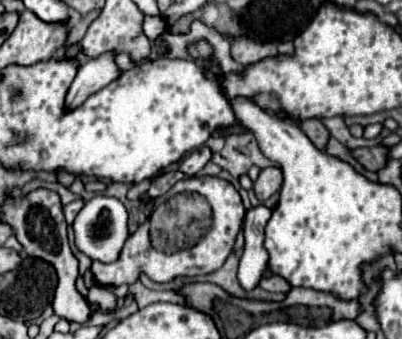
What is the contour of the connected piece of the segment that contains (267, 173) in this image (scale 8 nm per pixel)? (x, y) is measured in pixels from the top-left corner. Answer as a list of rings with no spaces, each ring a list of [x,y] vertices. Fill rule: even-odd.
[[[267,167],[267,169],[261,169],[259,173],[259,179],[255,181],[253,189],[255,189],[255,195],[259,201],[265,201],[269,199],[273,193],[277,193],[283,185],[283,173],[279,167]]]

